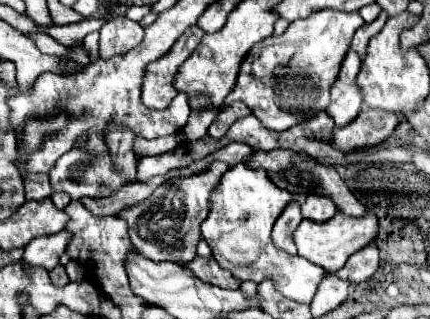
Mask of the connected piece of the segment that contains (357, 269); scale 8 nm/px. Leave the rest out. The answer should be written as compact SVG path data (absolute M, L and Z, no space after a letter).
M369 243L367 247L363 247L361 251L357 251L355 255L351 255L347 259L347 263L337 271L339 279L347 279L351 283L361 283L373 277L373 273L379 267L379 249L377 245Z

